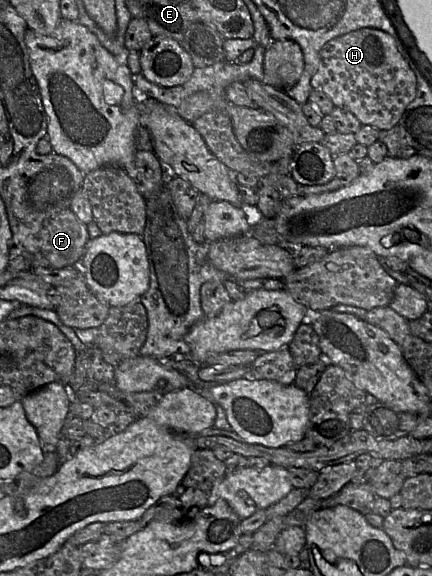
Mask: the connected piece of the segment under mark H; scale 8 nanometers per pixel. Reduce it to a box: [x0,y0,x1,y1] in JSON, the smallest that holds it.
[311,28,415,131]

